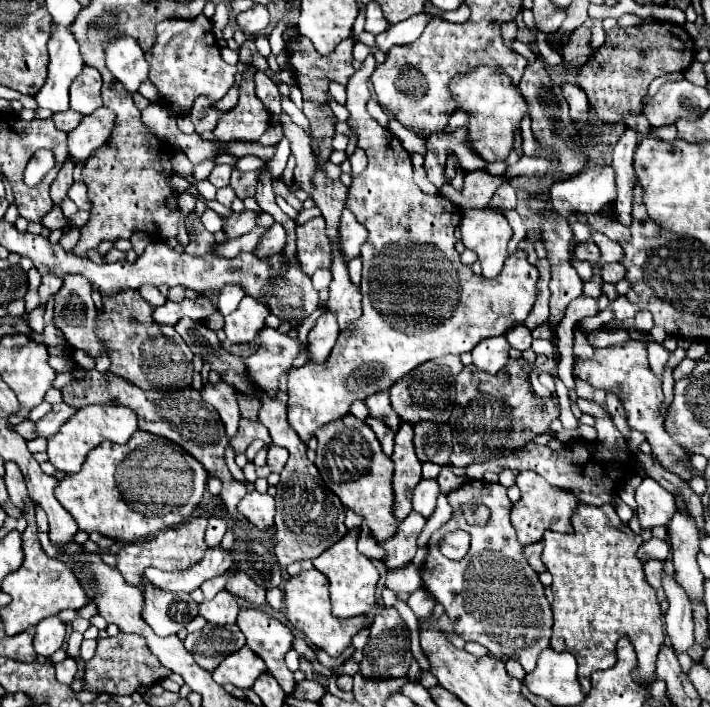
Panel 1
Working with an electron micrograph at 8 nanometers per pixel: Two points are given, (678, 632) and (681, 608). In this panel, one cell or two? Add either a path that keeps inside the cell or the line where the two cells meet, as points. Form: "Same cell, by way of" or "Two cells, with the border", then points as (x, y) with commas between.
Same cell, by way of (677, 620)

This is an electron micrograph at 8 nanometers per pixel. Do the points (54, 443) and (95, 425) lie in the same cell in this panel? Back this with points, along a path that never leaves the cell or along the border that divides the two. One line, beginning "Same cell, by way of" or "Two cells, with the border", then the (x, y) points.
Same cell, by way of (74, 428)

